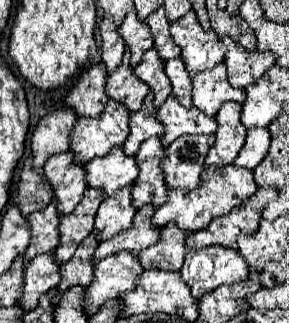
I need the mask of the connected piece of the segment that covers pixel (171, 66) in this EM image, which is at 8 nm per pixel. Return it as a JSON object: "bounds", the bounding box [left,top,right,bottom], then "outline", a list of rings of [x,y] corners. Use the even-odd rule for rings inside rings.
{"bounds":[165,59,191,107],"outline":[[[169,59],[165,63],[165,73],[173,85],[173,95],[183,107],[191,107],[191,77],[183,67],[181,59]]]}

